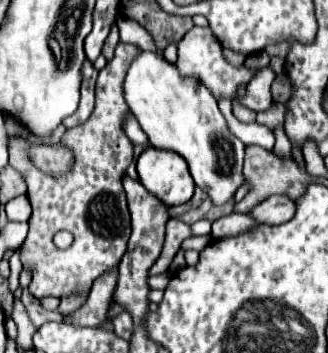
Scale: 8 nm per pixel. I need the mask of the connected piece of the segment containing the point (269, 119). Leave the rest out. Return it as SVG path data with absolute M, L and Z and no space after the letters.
M274 102L268 112L258 112L258 118L256 118L256 120L258 120L260 124L268 126L270 130L274 130L274 128L278 128L278 126L284 124L284 114L286 114L286 112L288 112L288 106L286 106L286 104Z

